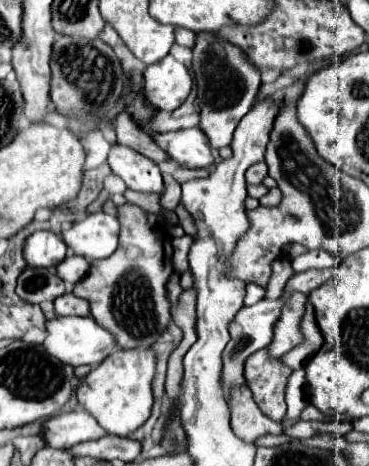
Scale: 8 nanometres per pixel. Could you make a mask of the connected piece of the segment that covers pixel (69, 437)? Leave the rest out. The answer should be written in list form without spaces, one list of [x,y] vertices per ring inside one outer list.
[[[83,409],[59,413],[43,423],[43,439],[49,447],[55,449],[67,449],[83,441],[101,439],[105,435],[107,431]]]

